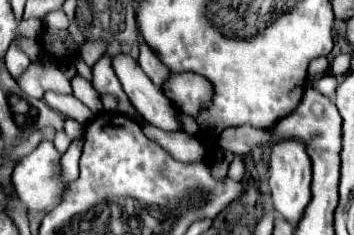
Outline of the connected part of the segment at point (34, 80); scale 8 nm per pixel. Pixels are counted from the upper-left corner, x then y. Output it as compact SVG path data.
M32 62L28 69L16 80L20 88L36 99L42 99L44 91L52 89L56 93L72 93L70 81L62 75L59 67L51 62Z

